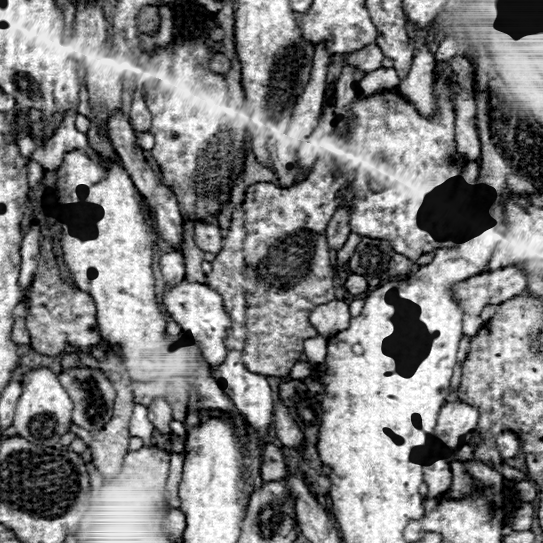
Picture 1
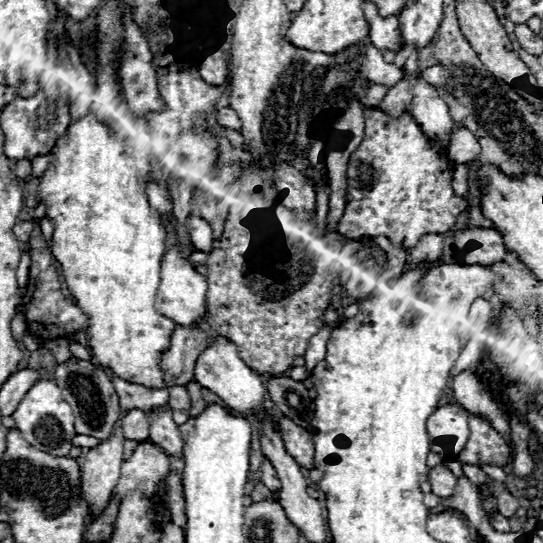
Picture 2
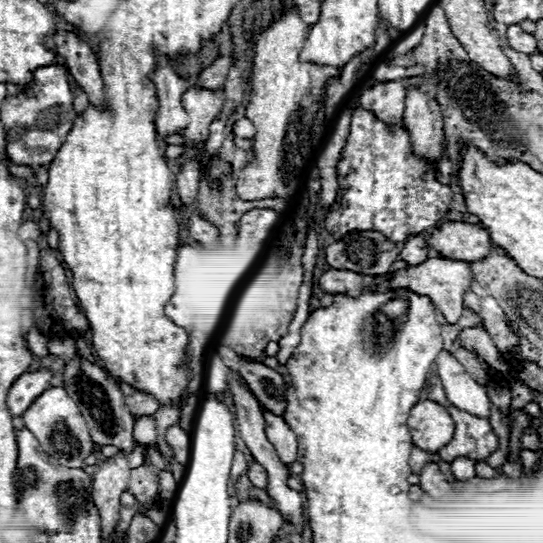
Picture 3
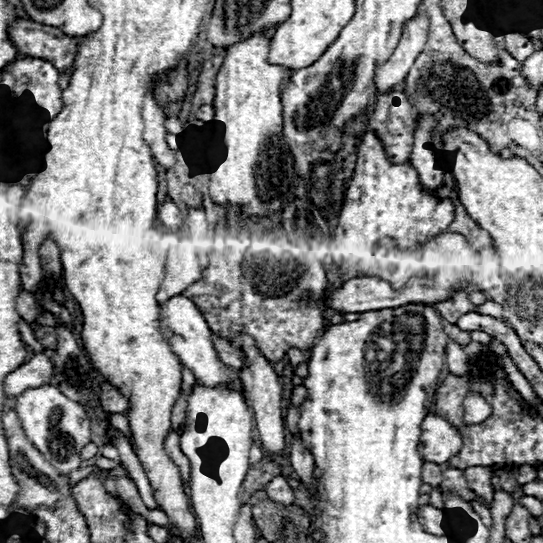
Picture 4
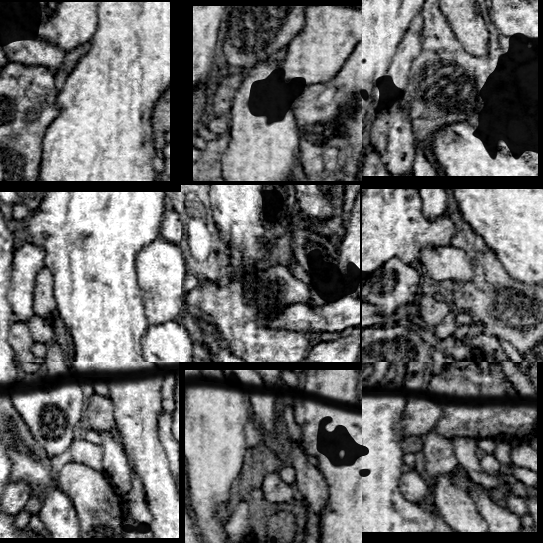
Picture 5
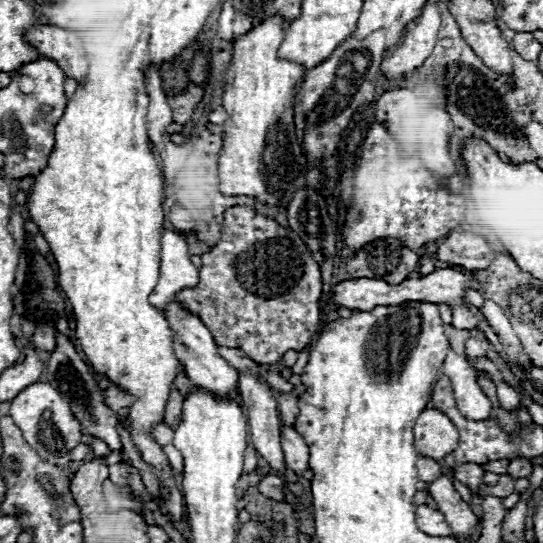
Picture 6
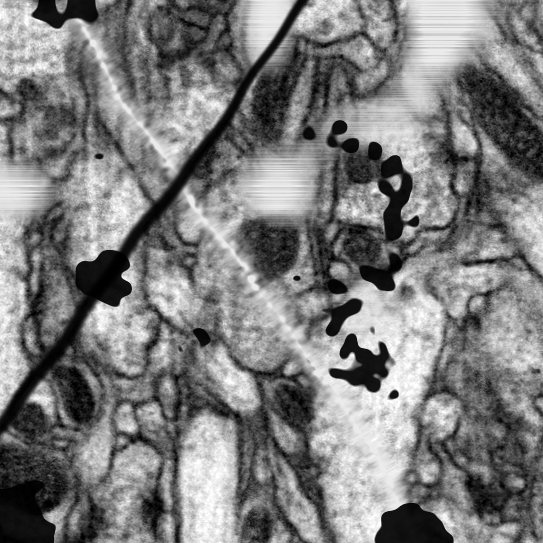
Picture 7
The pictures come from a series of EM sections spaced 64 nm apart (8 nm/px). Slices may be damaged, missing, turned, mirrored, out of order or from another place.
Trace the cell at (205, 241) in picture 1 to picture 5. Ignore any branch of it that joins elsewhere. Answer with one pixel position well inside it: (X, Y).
(174, 231)

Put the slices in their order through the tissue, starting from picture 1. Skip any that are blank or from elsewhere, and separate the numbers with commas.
1, 7, 2, 3, 6, 4, 5

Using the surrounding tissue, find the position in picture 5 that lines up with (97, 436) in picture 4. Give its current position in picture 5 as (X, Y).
(87, 408)

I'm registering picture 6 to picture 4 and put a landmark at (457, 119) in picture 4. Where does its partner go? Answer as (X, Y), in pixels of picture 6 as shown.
(464, 120)

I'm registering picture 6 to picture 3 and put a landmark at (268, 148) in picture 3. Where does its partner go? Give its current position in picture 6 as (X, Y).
(251, 139)

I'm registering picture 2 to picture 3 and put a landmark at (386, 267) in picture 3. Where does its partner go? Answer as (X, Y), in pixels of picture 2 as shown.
(396, 274)

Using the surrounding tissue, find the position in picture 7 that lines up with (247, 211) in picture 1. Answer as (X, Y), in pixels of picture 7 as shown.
(226, 195)

